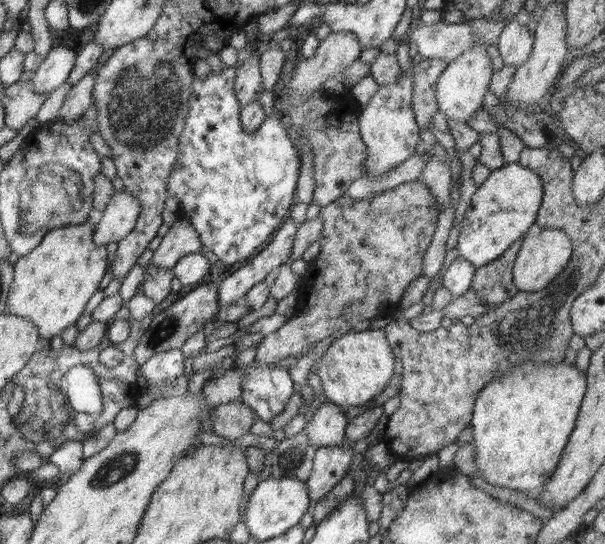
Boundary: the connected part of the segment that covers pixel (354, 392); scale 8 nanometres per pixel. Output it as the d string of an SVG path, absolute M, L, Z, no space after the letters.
M383 330L349 331L334 341L319 361L318 375L324 395L342 408L363 405L377 397L388 385L393 372L394 354Z

